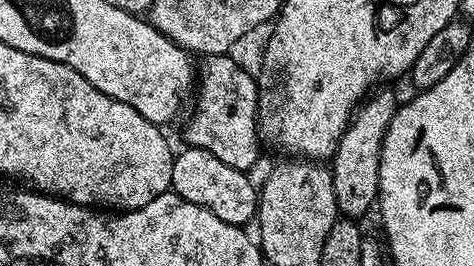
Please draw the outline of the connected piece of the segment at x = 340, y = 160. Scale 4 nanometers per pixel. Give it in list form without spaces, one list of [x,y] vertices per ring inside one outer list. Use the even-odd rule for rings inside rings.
[[[380,93],[369,96],[362,108],[353,116],[348,130],[342,135],[335,153],[330,158],[332,182],[336,211],[344,219],[361,219],[368,213],[368,208],[377,204],[380,195],[380,156],[382,143],[388,130],[390,119],[398,108],[398,100],[392,93]]]

